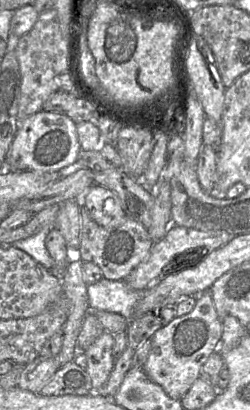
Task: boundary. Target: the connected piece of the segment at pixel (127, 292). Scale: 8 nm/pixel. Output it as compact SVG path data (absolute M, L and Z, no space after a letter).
M104 277L87 285L87 298L91 310L116 313L128 321L133 318L134 306L143 293L143 290L128 287L124 280L112 281Z

